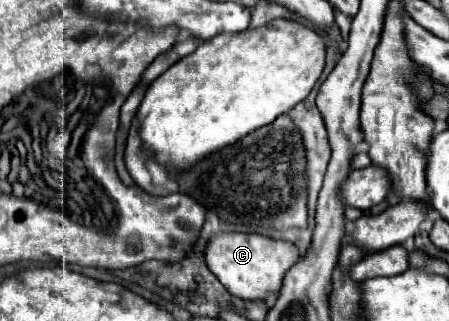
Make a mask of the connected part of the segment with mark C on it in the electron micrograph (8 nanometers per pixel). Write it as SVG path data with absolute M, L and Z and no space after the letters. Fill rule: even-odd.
M222 233L214 235L206 247L208 269L224 287L244 301L270 301L278 295L286 271L298 263L300 253L290 241L276 241L256 233Z

